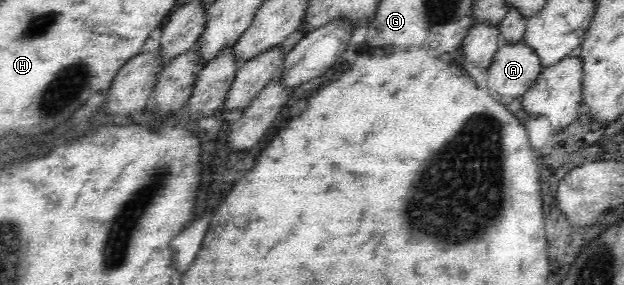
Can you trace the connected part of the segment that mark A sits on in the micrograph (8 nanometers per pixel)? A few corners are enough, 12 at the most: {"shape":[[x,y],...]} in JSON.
{"shape":[[525,41],[500,44],[489,89],[524,96],[543,71]]}

